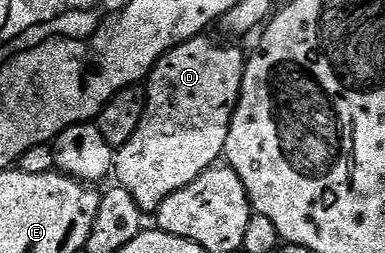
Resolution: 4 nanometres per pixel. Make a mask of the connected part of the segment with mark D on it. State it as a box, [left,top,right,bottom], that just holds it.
[112,34,246,213]

